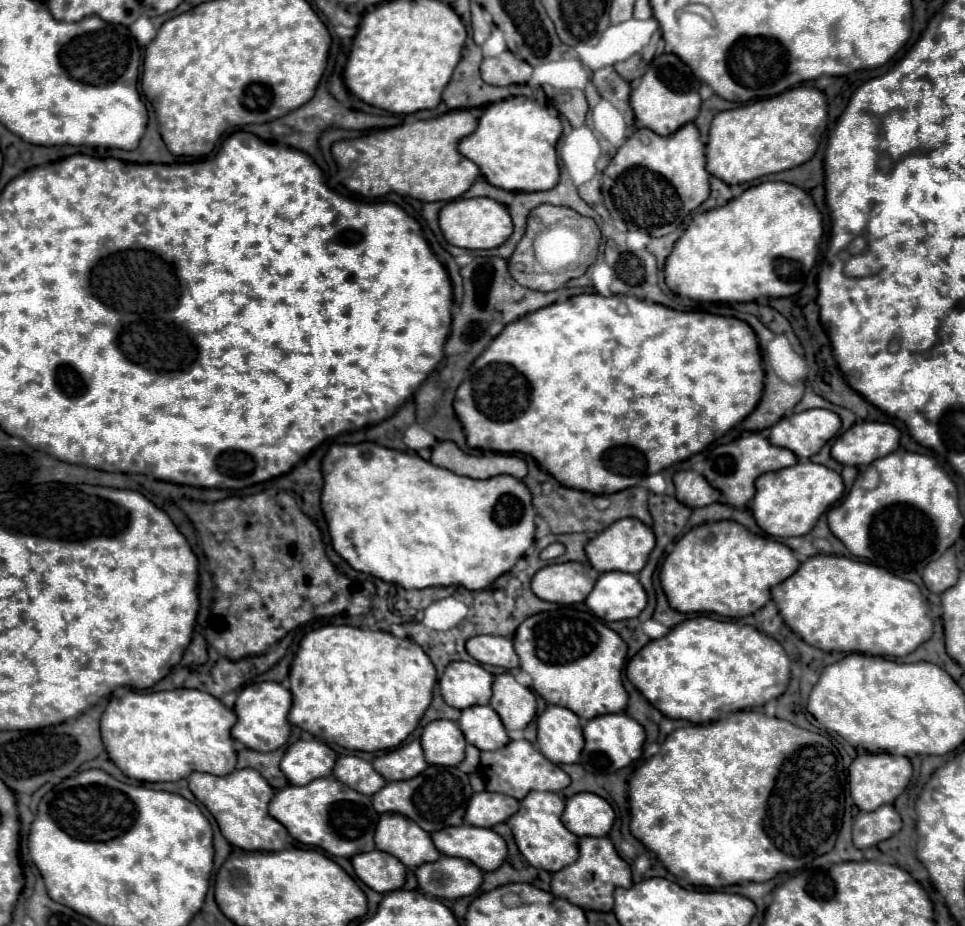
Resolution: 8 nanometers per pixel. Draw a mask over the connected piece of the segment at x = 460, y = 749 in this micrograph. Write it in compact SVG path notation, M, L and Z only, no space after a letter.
M431 721L421 733L421 747L431 765L457 767L465 757L465 737L455 721Z

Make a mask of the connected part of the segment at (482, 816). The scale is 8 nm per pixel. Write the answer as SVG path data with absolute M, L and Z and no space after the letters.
M481 791L469 799L465 809L465 821L475 827L493 827L497 823L505 823L513 813L517 813L519 801L503 795Z

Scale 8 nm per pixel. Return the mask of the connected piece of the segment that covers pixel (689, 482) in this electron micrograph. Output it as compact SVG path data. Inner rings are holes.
M677 471L673 477L675 483L675 491L677 491L677 501L681 501L683 505L695 509L695 507L705 507L711 503L717 503L721 493L717 493L717 489L713 489L705 477L701 477L695 471Z

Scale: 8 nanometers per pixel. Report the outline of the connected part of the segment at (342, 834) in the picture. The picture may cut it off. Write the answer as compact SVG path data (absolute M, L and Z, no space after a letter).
M335 777L315 779L303 787L289 785L279 789L269 803L269 815L287 827L293 839L305 845L315 845L335 857L353 857L363 851L373 851L373 833L379 821L379 813L371 805L371 797L365 797L347 785L341 785Z

